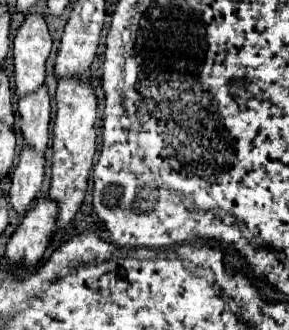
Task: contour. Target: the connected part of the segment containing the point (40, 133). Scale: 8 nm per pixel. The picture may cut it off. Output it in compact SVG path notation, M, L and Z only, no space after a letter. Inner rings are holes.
M42 86L34 94L24 96L18 102L20 130L26 146L44 154L48 146L48 124L50 124L50 96L48 88Z

